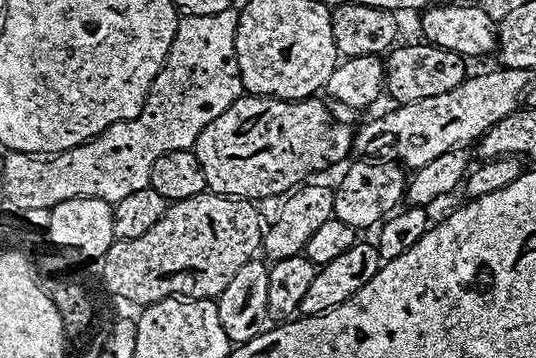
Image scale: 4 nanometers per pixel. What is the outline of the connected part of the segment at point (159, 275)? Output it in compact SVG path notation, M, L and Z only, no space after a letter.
M204 192L192 195L192 199L184 199L167 204L166 214L144 235L136 235L127 241L115 240L113 245L100 259L102 265L102 285L114 297L123 297L126 301L135 301L138 307L145 307L163 301L169 297L183 299L216 299L232 283L236 271L244 267L244 263L255 260L262 249L264 221L258 214L253 200L241 197L225 197L222 193Z

